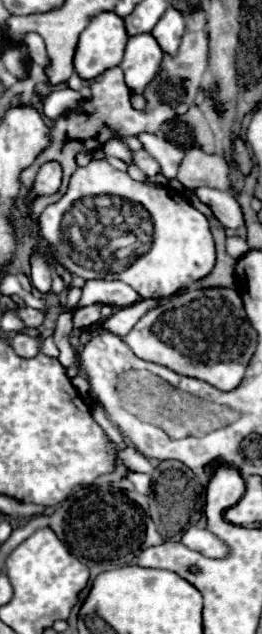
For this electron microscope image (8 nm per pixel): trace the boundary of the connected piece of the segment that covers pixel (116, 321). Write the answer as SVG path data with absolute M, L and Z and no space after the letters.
M159 297L159 299L141 299L135 305L129 307L121 307L115 309L115 313L103 323L103 327L111 333L117 335L127 335L131 331L131 327L137 323L139 317L143 317L143 313L147 313L149 309L155 309L155 305L163 305L167 299L171 297Z

